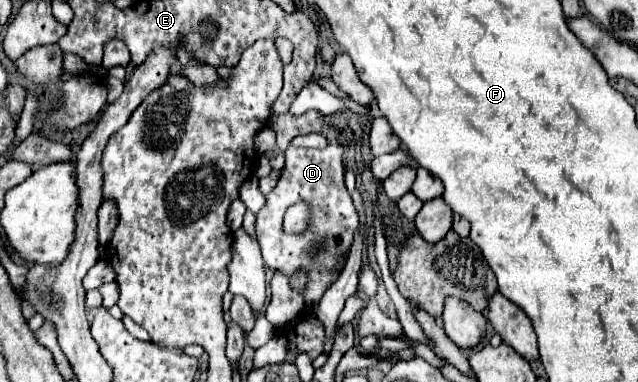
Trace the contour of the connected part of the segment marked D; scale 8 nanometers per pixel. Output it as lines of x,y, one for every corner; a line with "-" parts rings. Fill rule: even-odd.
344,137
328,141
326,149
288,147
282,177
278,179
276,187
266,195
266,207
256,215
256,233
260,249
264,253
264,263
272,271
278,271
286,277
292,277
292,273
298,271
308,275
308,281
302,289
306,309
314,309
322,293
340,277
344,255
350,251
354,235
360,229
358,211
344,185
342,153
-
296,201
304,201
310,207
310,227
302,233
286,233
282,227
282,219
286,209
-
316,237
328,241
328,255
318,253
314,245

